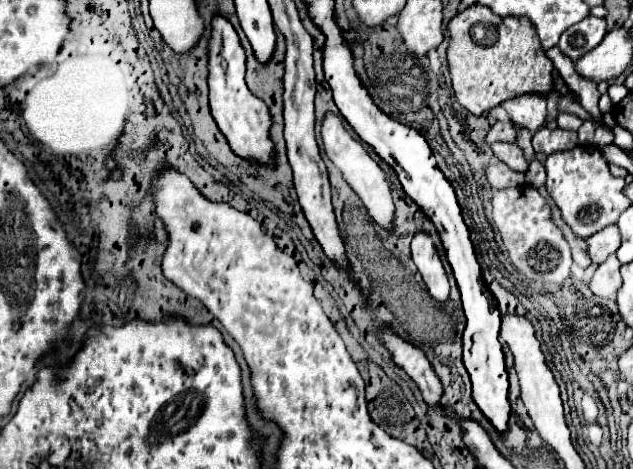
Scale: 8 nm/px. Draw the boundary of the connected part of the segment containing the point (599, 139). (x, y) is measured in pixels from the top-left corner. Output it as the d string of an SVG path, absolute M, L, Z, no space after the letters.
M596 127L596 133L594 133L594 145L596 145L596 147L610 145L612 141L614 141L614 135L612 135L612 131L608 131L608 129L602 129L602 127Z

